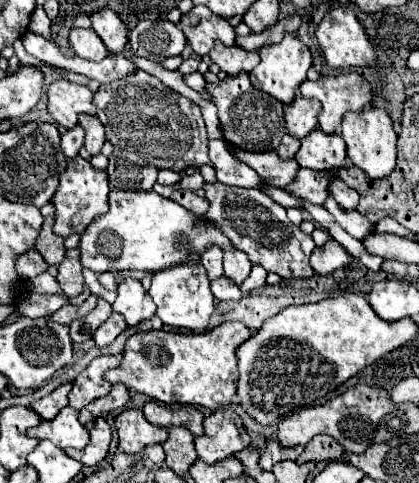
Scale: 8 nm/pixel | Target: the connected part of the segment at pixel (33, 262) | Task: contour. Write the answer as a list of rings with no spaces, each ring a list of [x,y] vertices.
[[[30,250],[30,252],[24,252],[16,258],[16,270],[22,278],[32,280],[34,276],[38,276],[46,270],[46,262],[42,260],[42,256],[38,256],[38,252]]]

